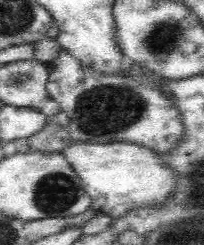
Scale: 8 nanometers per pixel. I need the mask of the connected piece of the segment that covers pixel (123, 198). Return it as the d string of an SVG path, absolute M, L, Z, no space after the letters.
M70 141L62 156L78 176L80 186L91 197L91 208L111 218L123 216L144 204L165 200L176 189L174 172L170 171L154 151L130 143L91 143Z

